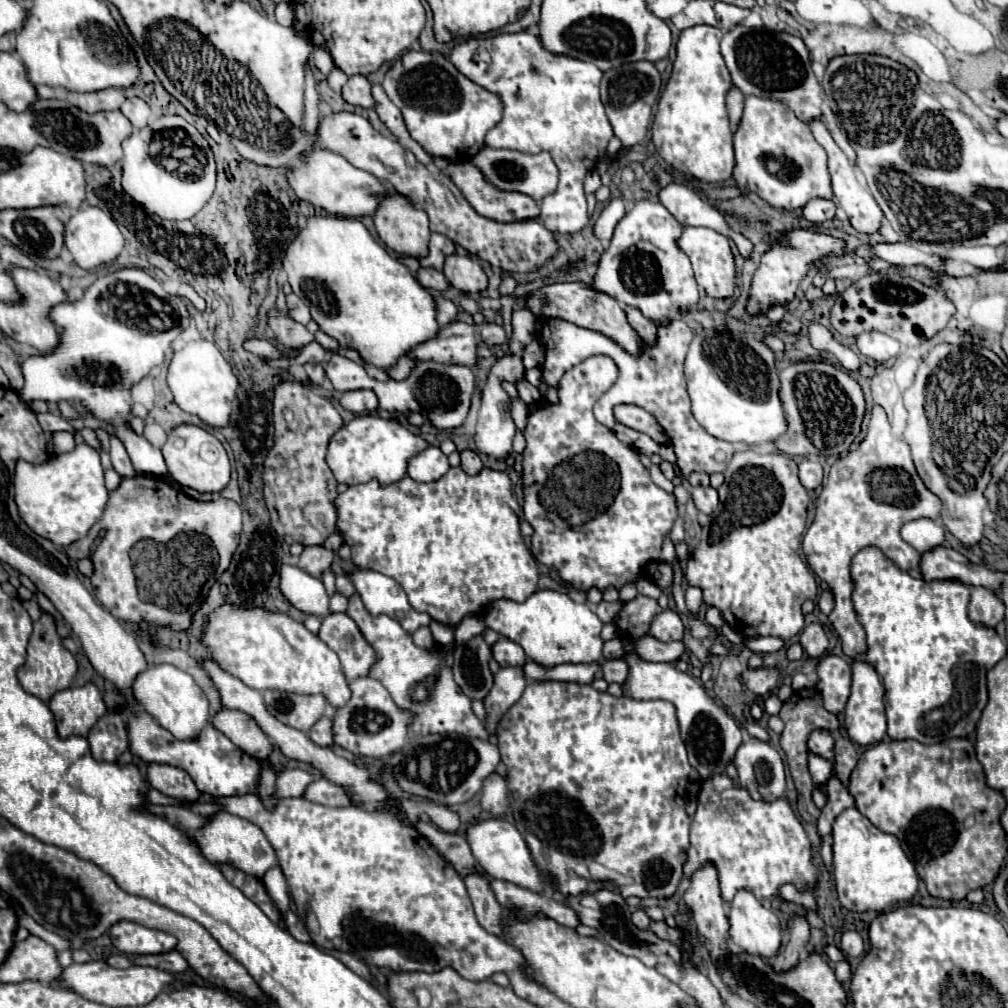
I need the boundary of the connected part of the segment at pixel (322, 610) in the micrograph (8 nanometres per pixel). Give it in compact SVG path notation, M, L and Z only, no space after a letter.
M283 564L283 578L281 578L281 592L283 596L301 612L313 616L329 614L329 596L321 580L309 576L305 570Z

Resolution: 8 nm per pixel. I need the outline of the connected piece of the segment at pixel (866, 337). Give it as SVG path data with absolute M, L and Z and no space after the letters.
M865 332L865 334L857 336L857 348L859 348L859 352L863 356L873 358L877 362L885 362L891 356L895 356L899 344L891 336L887 336L887 334Z

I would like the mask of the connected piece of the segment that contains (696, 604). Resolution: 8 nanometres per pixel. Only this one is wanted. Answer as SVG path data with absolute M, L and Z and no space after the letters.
M689 586L689 588L687 588L687 594L685 594L685 604L687 604L687 610L691 612L693 618L697 618L699 608L701 608L701 602L703 602L703 600L701 600L701 590Z

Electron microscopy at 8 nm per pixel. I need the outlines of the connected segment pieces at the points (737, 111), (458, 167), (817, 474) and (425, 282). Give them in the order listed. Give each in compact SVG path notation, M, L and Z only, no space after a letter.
M737 88L729 90L729 94L727 94L727 112L729 112L729 120L731 120L731 132L735 132L737 124L741 122L743 100L745 100L745 96Z
M471 162L449 164L445 168L445 174L457 184L457 188L469 200L469 204L477 212L481 212L481 216L485 216L485 218L491 218L491 220L497 220L497 222L515 222L515 220L527 220L527 218L537 218L539 216L539 206L531 196L525 196L521 192L501 192L499 188L493 188L493 184L489 184L485 180L485 176L481 176L481 170Z
M803 460L799 464L799 480L807 490L815 490L823 480L823 468L815 460Z
M419 268L417 272L417 280L423 288L429 288L429 290L437 290L437 292L443 292L449 284L443 276L443 272L435 270L435 268Z

